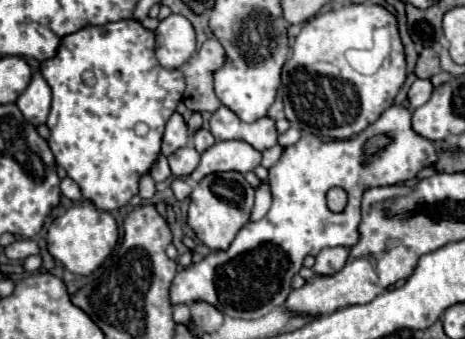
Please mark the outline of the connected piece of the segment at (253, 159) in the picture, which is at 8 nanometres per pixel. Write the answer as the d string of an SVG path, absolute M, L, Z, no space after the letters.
M217 141L211 149L201 155L201 163L191 173L193 181L203 179L211 173L221 171L237 171L247 173L253 171L261 163L261 153L251 149L247 141Z

